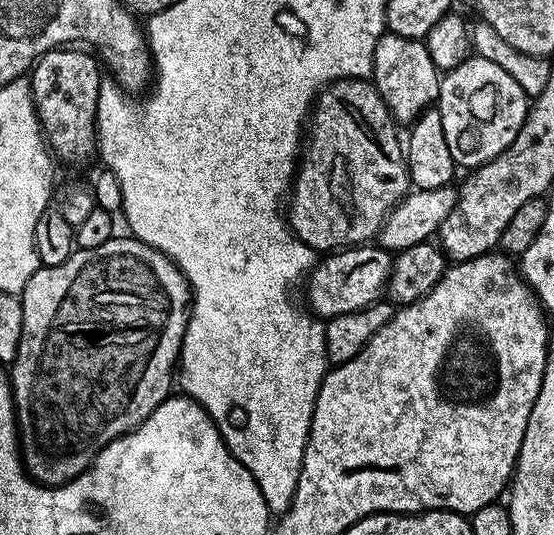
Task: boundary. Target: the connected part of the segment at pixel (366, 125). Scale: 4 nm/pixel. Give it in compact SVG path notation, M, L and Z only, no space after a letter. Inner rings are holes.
M338 79L329 87L318 92L314 100L312 114L308 119L308 134L304 139L304 150L300 155L300 162L296 168L292 190L288 196L288 226L297 235L301 243L306 243L315 253L333 253L348 247L366 245L370 239L379 234L382 224L386 222L386 216L390 214L397 203L411 190L410 175L407 171L407 156L404 154L404 147L398 140L399 124L394 115L388 109L388 105L380 97L380 93L374 88L373 82L365 79Z

